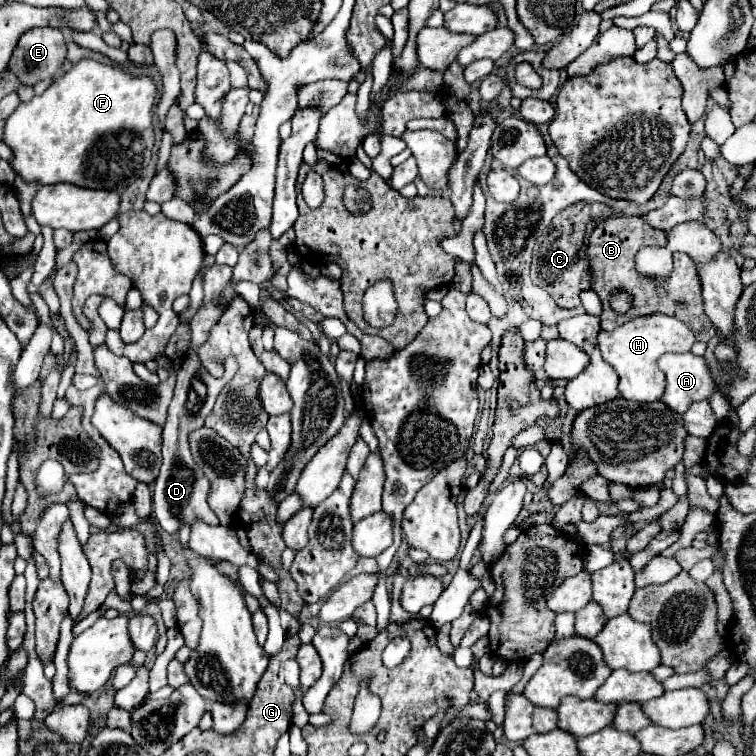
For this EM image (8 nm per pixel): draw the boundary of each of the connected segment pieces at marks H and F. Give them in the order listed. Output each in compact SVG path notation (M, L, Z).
M650 314L650 316L638 316L622 326L618 326L612 332L598 332L598 348L602 352L602 358L616 370L620 382L618 390L620 396L634 402L654 402L660 400L664 394L664 374L656 366L658 358L666 352L688 352L694 344L692 330L680 322L678 318L666 316L666 314Z
M84 58L64 76L56 78L44 94L34 96L30 102L22 102L6 118L2 140L14 154L10 166L24 182L36 182L40 186L68 182L82 188L114 190L118 188L114 178L138 178L150 162L150 156L154 152L154 104L156 86L150 76L130 76L120 68Z

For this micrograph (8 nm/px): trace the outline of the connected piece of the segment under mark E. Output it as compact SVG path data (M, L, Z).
M56 28L26 30L10 60L10 70L22 84L36 84L38 80L54 78L56 70L66 58L66 42Z

